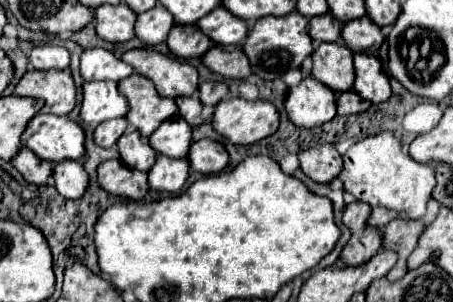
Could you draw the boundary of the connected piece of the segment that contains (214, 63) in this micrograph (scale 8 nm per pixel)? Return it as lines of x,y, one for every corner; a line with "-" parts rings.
214,45
204,57
202,63
218,73
224,79
246,79
250,77
250,61
242,47

